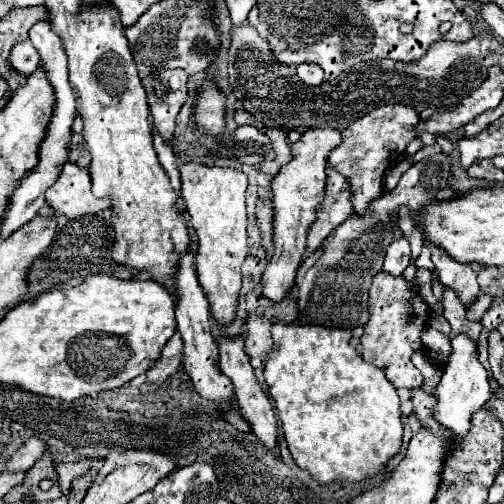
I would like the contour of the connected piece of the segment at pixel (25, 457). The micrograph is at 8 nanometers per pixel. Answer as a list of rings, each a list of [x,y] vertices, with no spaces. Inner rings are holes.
[[[28,438],[8,460],[6,464],[6,470],[8,472],[18,472],[18,470],[28,470],[32,468],[40,458],[42,454],[48,450],[46,442],[40,440],[40,438]]]

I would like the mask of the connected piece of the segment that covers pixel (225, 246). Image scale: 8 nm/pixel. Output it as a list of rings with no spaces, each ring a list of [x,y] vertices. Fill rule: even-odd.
[[[198,162],[182,164],[180,174],[182,174],[182,198],[190,214],[188,226],[198,234],[196,252],[198,280],[208,296],[210,312],[220,324],[226,324],[234,320],[240,292],[240,266],[248,256],[246,240],[248,176],[236,168],[206,166]]]

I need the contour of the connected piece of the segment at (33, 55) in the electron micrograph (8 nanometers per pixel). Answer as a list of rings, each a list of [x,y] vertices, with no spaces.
[[[30,40],[20,42],[12,52],[10,52],[10,66],[14,66],[22,74],[34,74],[40,66],[40,56],[36,48],[30,44]]]

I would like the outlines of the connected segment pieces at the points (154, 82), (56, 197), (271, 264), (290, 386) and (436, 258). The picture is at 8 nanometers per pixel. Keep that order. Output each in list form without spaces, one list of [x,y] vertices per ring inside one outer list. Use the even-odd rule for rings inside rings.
[[[162,70],[160,74],[152,74],[142,80],[154,128],[168,146],[172,146],[174,140],[176,114],[186,102],[186,80],[188,74],[182,70]]]
[[[66,162],[60,178],[46,190],[46,202],[60,214],[70,218],[84,214],[98,214],[108,210],[110,198],[94,198],[90,190],[90,174],[86,168],[78,168],[72,162]]]
[[[314,128],[302,134],[302,138],[290,144],[292,160],[284,164],[276,178],[272,178],[272,204],[274,204],[274,254],[262,272],[262,296],[272,302],[280,302],[294,286],[296,268],[302,262],[306,248],[306,234],[314,220],[314,208],[322,202],[326,186],[326,156],[342,142],[340,130]]]
[[[274,324],[272,326],[272,338],[274,346],[270,350],[270,358],[264,362],[264,378],[268,384],[268,392],[276,402],[278,416],[282,420],[282,432],[288,442],[288,450],[294,458],[294,462],[306,470],[316,482],[320,484],[334,484],[334,482],[368,482],[370,478],[380,476],[386,470],[386,464],[400,452],[402,444],[402,412],[400,412],[400,398],[396,394],[396,388],[386,380],[384,372],[370,362],[366,362],[350,344],[348,340],[352,338],[350,330],[342,328],[322,328],[322,326],[286,326],[286,324]]]
[[[426,242],[432,252],[432,262],[438,270],[438,278],[442,284],[454,288],[464,304],[470,304],[478,294],[480,286],[476,282],[476,272],[470,268],[470,264],[460,264],[454,258],[446,254],[446,250],[438,248],[432,242]]]

